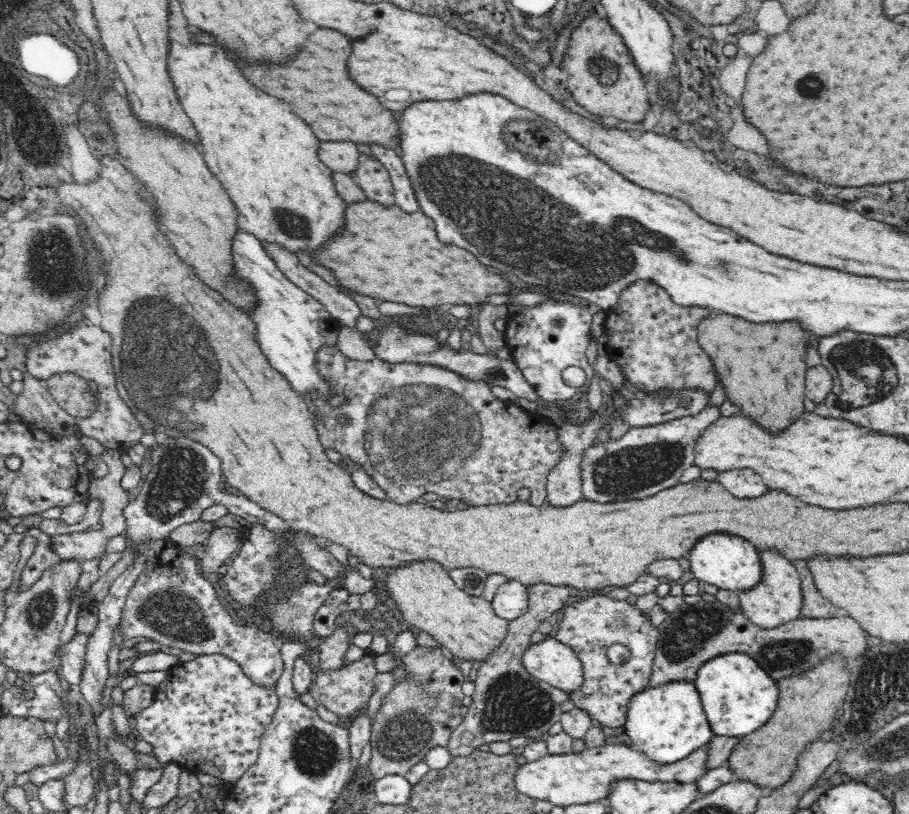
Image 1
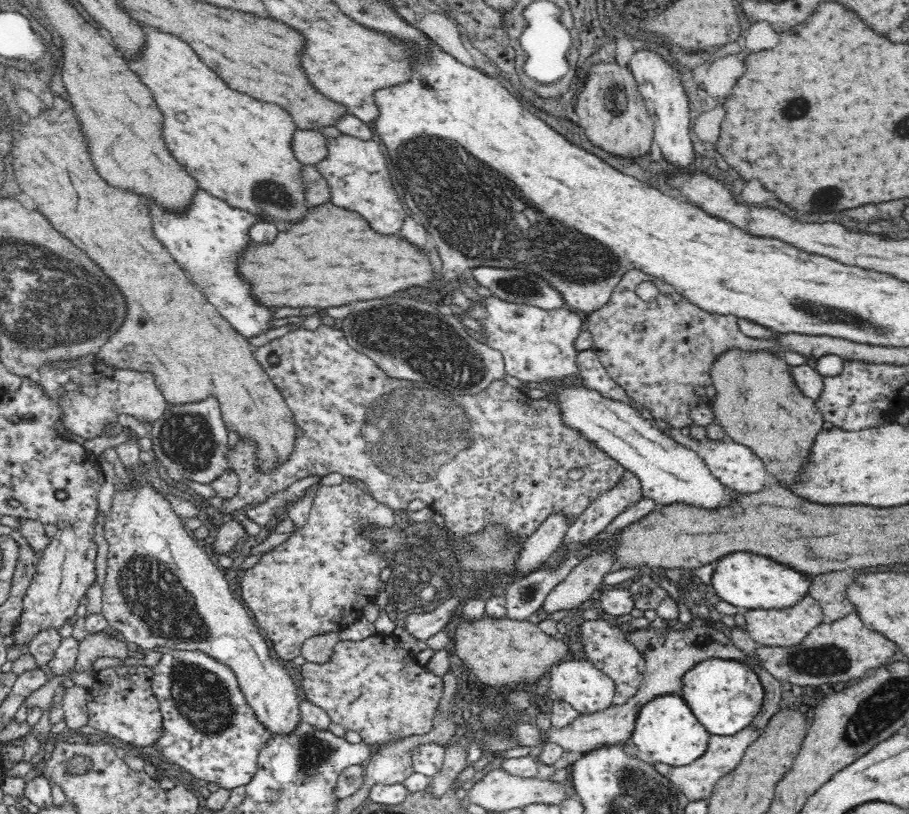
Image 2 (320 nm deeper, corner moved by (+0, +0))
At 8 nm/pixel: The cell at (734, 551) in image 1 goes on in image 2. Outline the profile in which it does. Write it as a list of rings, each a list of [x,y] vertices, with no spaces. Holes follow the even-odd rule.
[[[731,552],[715,560],[713,565],[710,582],[716,594],[742,610],[784,608],[793,605],[809,588],[809,582],[799,572],[752,552]]]

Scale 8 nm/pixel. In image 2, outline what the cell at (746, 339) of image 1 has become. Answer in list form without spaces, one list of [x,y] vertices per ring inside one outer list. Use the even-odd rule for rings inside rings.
[[[730,348],[716,358],[710,368],[710,375],[711,386],[716,389],[716,395],[709,405],[716,423],[725,430],[727,439],[736,440],[738,444],[752,448],[752,452],[764,460],[768,472],[772,472],[780,480],[790,480],[798,472],[808,448],[812,446],[814,436],[822,428],[822,414],[818,412],[814,400],[804,396],[796,386],[790,364],[786,364],[768,349],[750,352],[750,349]]]

